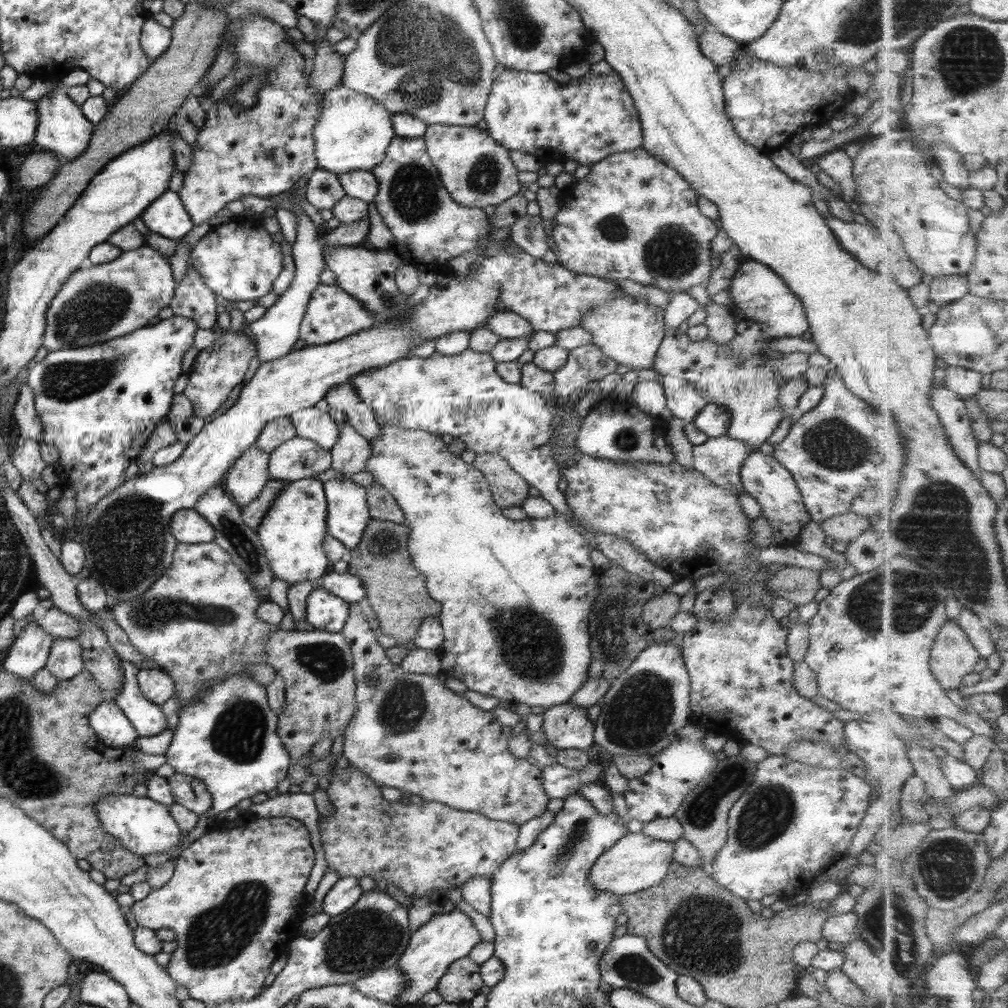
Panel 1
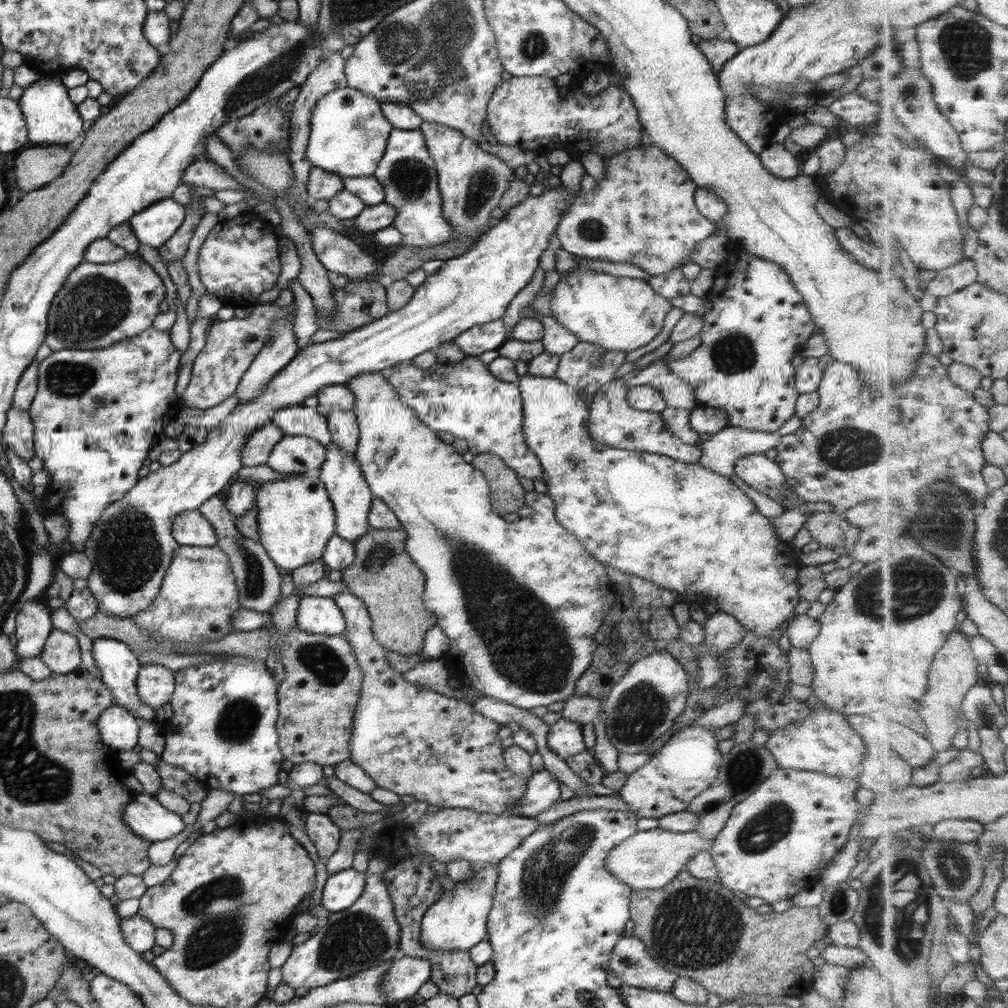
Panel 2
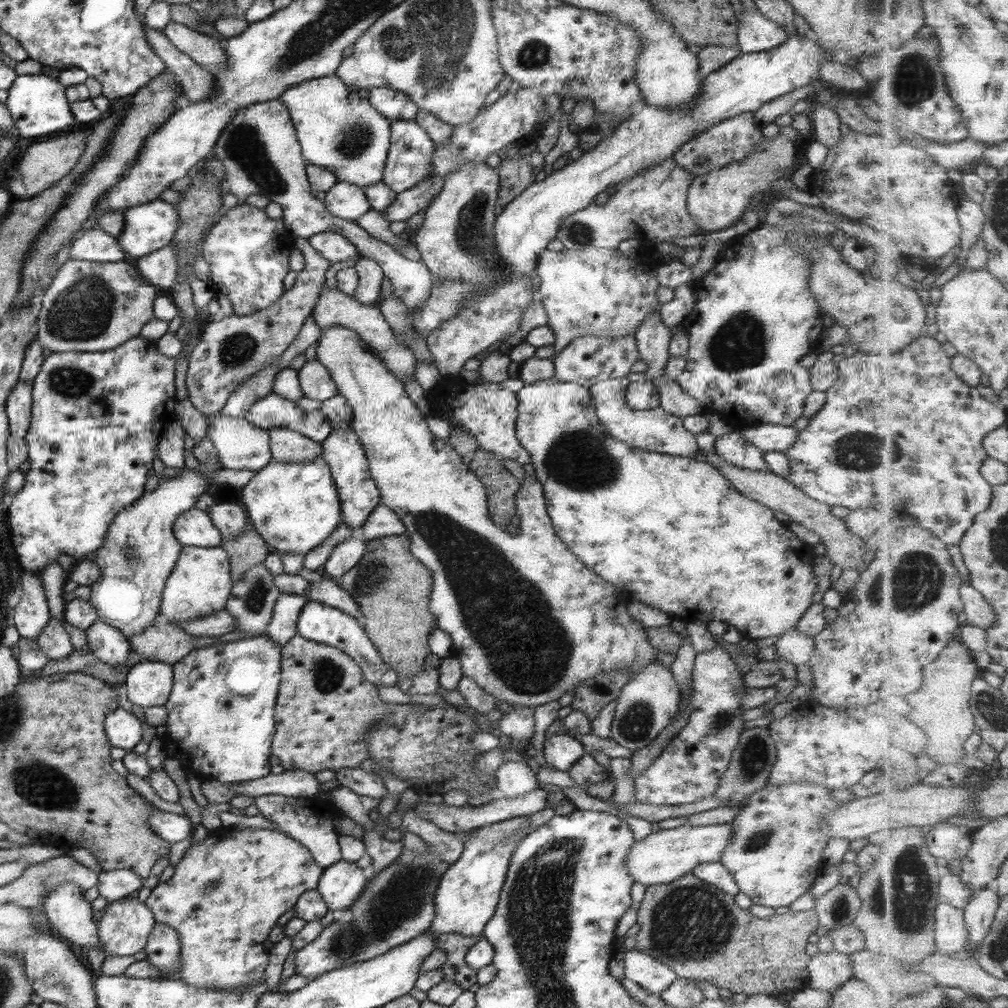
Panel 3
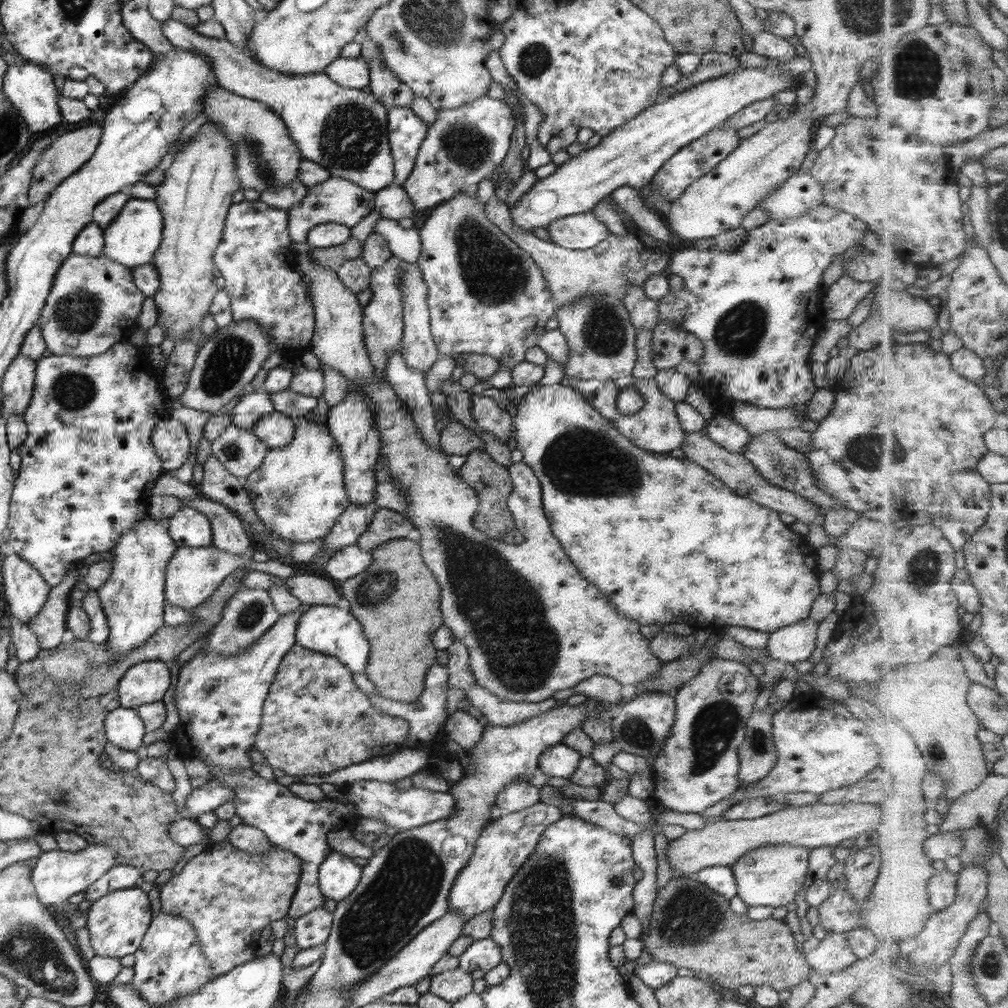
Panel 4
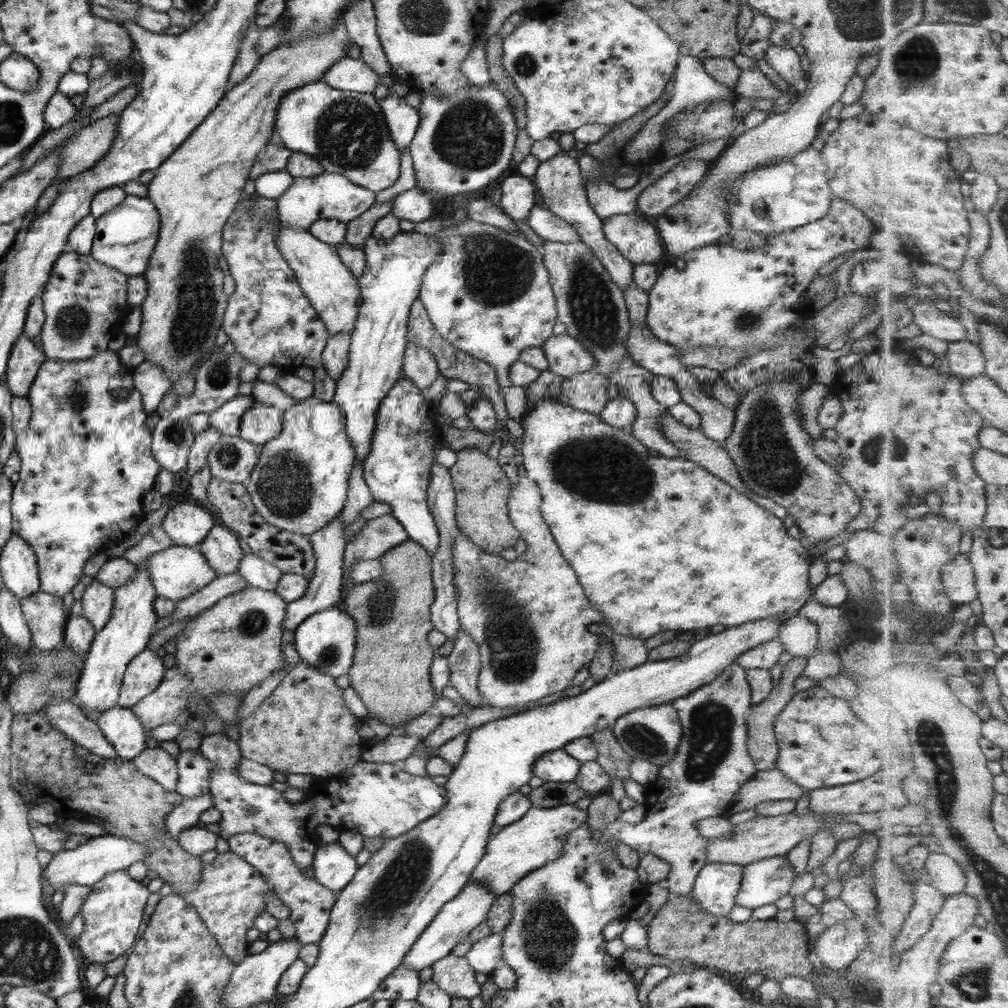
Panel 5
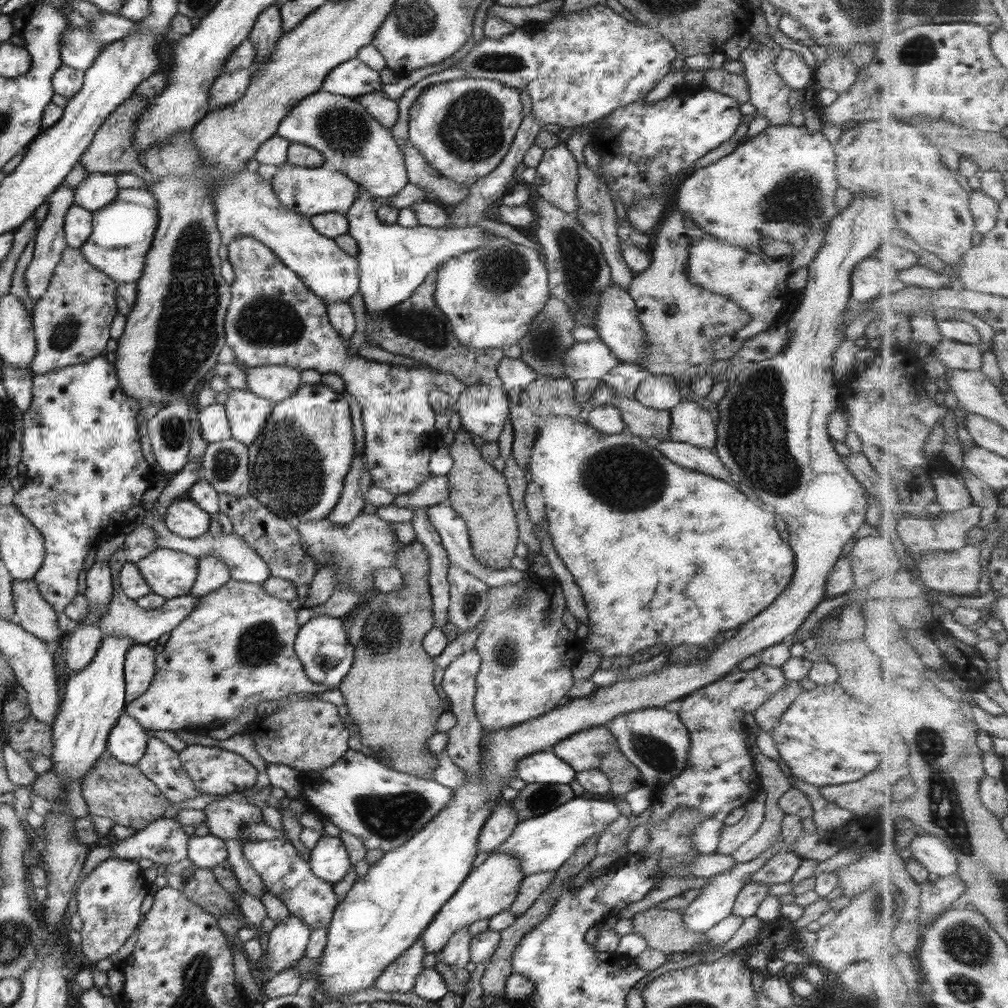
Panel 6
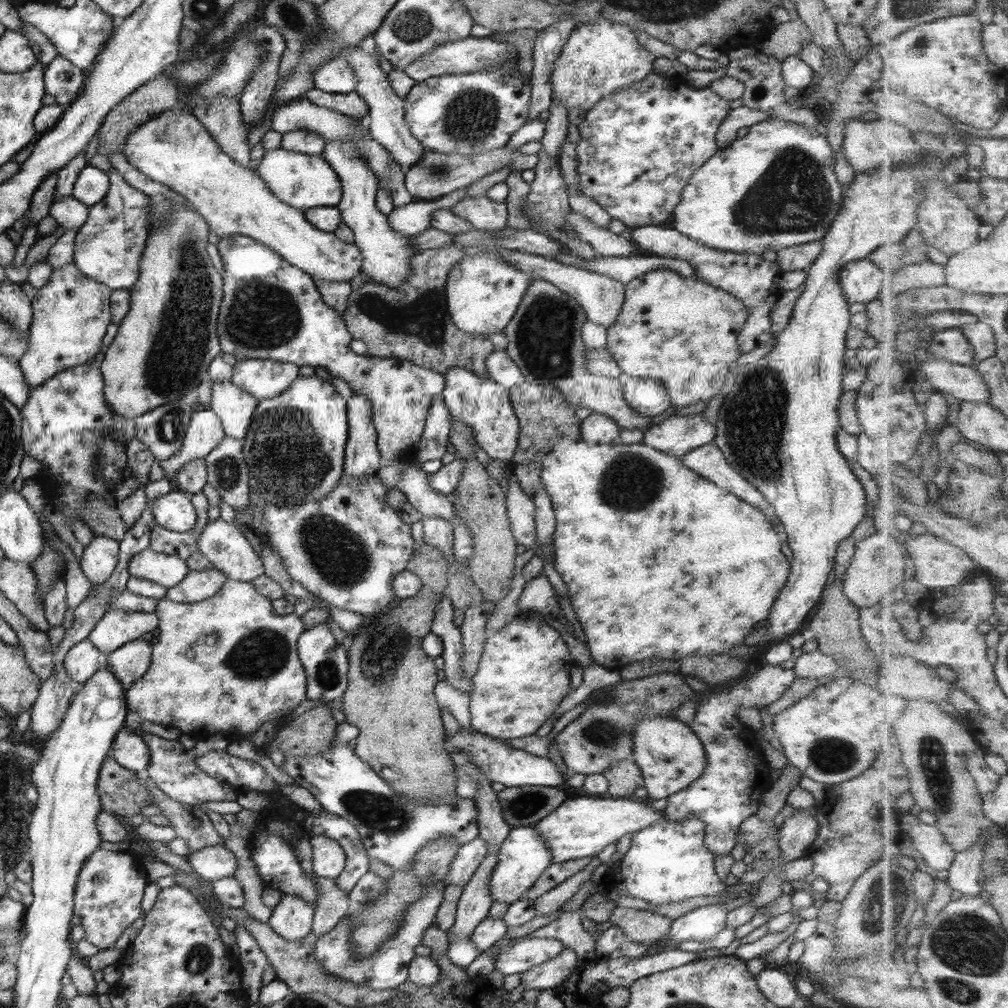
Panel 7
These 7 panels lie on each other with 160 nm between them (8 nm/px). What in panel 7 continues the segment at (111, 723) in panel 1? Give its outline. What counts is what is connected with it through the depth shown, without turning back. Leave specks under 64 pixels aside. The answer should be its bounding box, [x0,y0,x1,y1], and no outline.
[110,727,151,774]

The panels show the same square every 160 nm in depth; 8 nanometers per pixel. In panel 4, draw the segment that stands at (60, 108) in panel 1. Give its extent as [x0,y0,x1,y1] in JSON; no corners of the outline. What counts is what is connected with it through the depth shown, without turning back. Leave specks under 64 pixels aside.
[2,62,60,133]

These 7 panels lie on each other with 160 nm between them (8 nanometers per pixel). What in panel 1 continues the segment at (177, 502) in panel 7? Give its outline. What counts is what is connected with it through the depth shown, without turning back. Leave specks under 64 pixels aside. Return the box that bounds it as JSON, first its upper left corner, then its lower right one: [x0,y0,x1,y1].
[170,509,214,544]

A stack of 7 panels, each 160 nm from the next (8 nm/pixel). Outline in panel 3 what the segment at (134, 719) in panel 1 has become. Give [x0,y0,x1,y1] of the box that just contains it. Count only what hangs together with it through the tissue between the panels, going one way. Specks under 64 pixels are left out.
[84,619,130,672]

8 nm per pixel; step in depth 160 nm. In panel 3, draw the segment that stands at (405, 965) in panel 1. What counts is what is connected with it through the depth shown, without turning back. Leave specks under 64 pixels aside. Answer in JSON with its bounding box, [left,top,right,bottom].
[428,816,526,936]

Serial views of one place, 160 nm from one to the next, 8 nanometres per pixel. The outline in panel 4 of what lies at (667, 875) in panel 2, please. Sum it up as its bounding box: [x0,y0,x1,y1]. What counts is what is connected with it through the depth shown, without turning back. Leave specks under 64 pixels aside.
[666,803,880,877]

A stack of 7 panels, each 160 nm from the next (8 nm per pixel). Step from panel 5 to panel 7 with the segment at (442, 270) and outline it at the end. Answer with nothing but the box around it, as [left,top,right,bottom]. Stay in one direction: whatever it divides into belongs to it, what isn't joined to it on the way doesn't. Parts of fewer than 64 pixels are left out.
[445,252,533,336]

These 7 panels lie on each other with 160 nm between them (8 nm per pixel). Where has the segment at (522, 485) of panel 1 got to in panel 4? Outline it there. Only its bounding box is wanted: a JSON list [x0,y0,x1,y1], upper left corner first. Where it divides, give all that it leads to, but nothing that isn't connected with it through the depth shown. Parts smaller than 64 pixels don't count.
[456,449,514,540]

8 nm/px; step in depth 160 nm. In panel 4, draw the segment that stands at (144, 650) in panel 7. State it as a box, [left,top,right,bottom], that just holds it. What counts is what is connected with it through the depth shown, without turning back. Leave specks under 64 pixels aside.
[115,660,171,709]

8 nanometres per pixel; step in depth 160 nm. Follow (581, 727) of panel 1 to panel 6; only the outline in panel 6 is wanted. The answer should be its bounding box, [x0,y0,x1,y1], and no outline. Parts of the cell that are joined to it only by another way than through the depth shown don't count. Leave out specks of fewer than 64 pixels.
[515,750,575,785]

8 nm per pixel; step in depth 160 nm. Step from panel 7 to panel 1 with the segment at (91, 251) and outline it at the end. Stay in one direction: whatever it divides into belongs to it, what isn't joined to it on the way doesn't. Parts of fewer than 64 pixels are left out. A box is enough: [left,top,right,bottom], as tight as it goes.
[140,191,192,242]

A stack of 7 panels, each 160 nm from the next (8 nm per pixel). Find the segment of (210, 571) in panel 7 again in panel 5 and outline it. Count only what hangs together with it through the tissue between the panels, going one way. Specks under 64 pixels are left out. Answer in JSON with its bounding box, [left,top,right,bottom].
[197,525,243,577]

